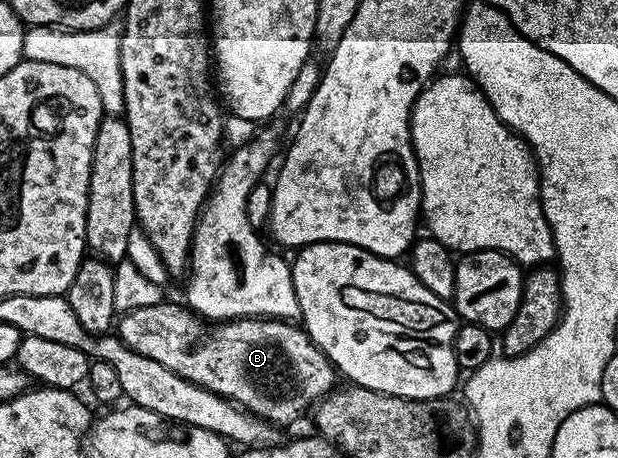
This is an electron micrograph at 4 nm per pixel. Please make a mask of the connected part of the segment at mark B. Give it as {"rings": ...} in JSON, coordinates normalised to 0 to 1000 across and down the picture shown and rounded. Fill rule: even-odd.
{"rings":[[[261,659],[199,681],[188,707],[188,731],[214,764],[220,764],[220,773],[233,773],[246,782],[246,790],[272,799],[272,808],[291,817],[291,825],[309,830],[325,847],[335,847],[351,865],[374,873],[387,891],[445,930],[479,924],[482,908],[492,906],[495,897],[497,906],[515,876],[540,854],[540,795],[518,764],[518,755],[505,747],[495,718],[481,705],[466,699],[400,694],[345,707],[317,694],[306,670],[290,664]]]}

